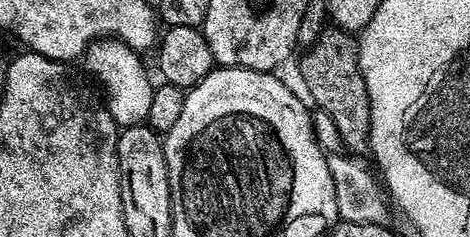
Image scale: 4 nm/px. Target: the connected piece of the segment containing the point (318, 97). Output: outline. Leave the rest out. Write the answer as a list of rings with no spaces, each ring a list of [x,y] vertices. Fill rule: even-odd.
[[[326,27],[314,45],[302,55],[301,84],[310,92],[309,100],[318,104],[321,112],[332,115],[332,123],[336,123],[336,131],[340,131],[347,154],[365,154],[370,147],[370,100],[364,75],[358,66],[355,34],[337,27]]]

